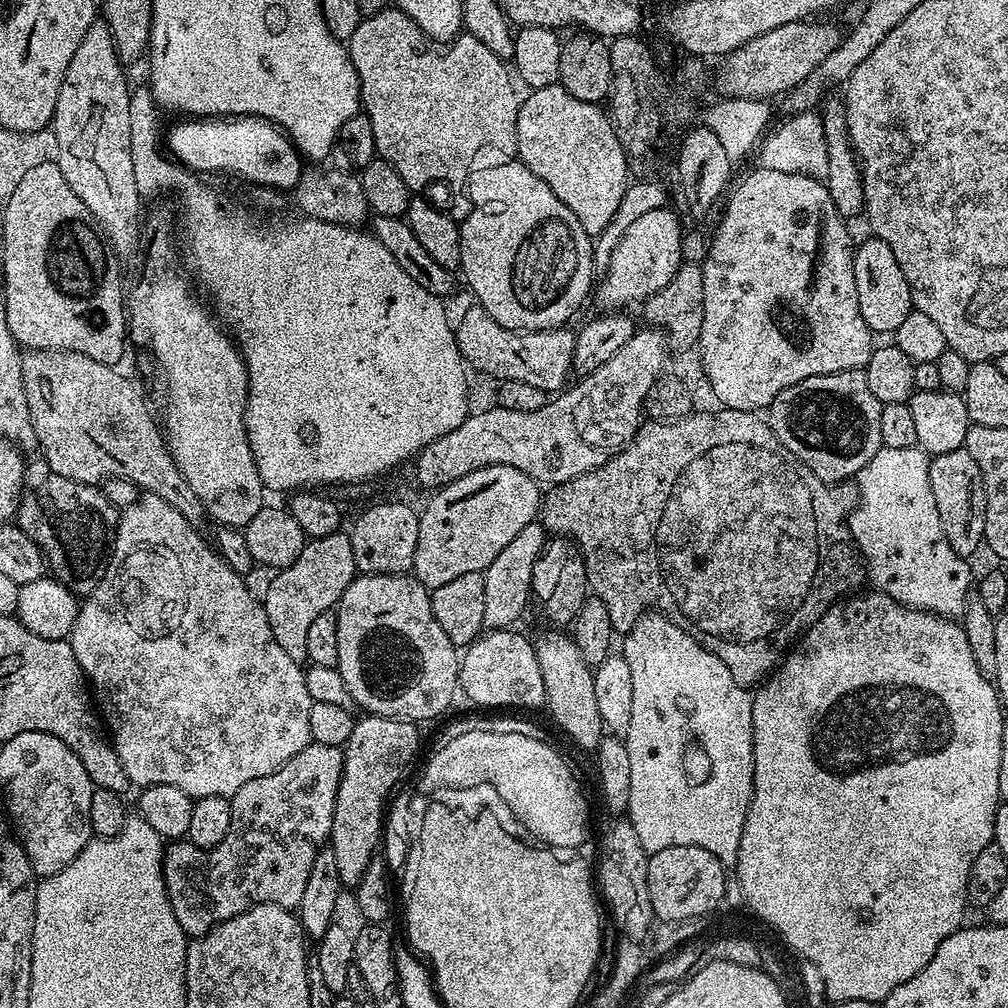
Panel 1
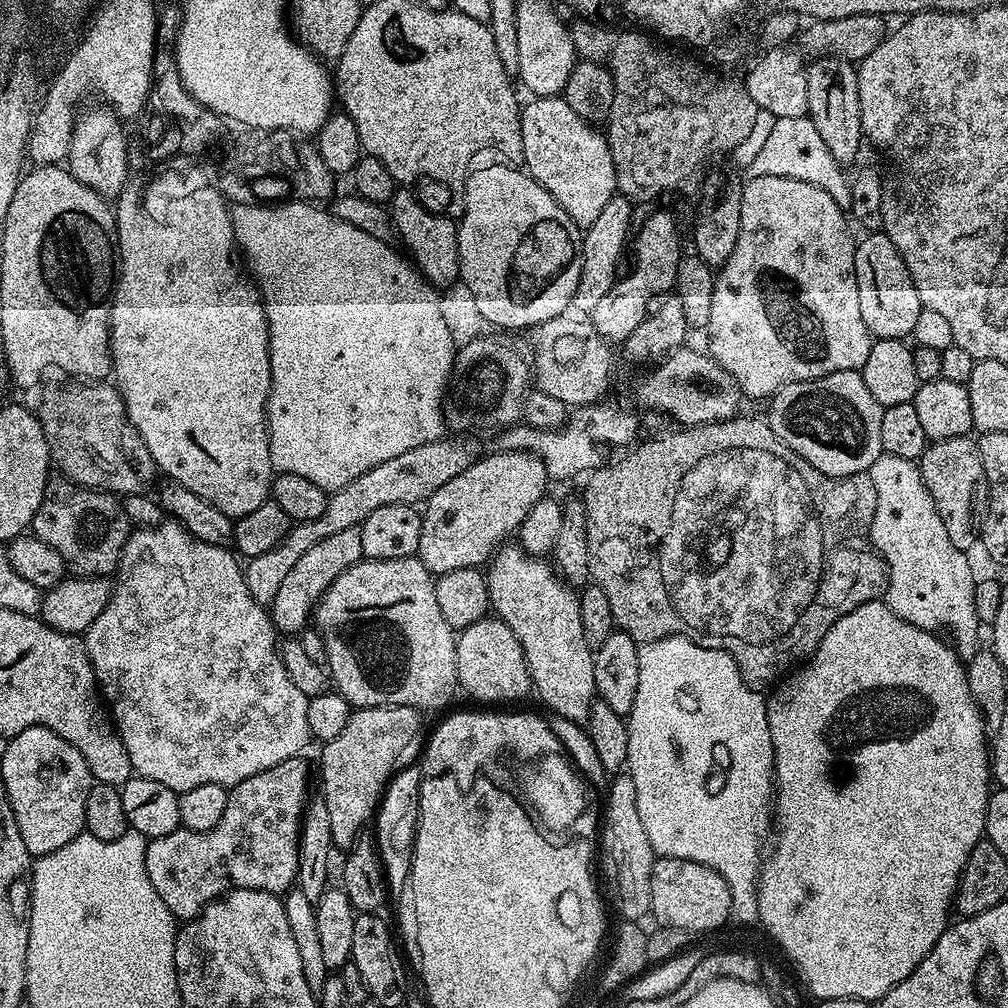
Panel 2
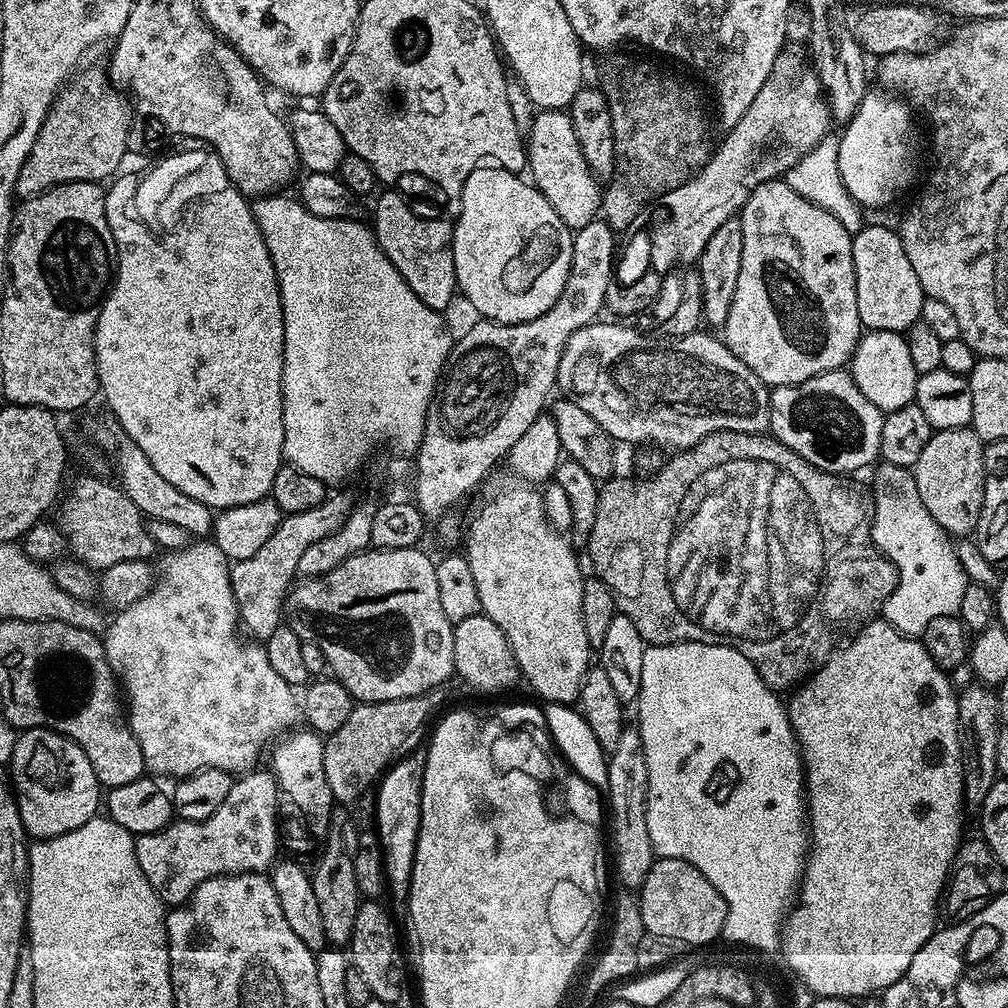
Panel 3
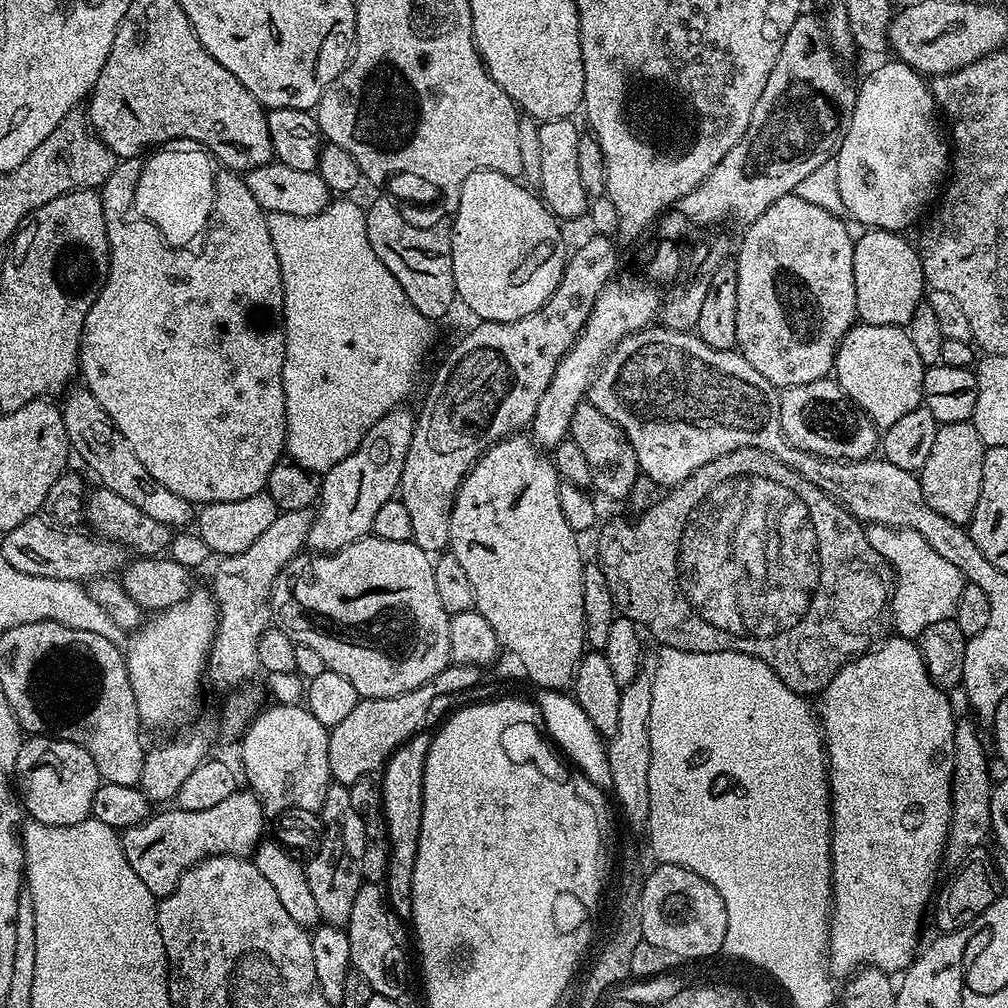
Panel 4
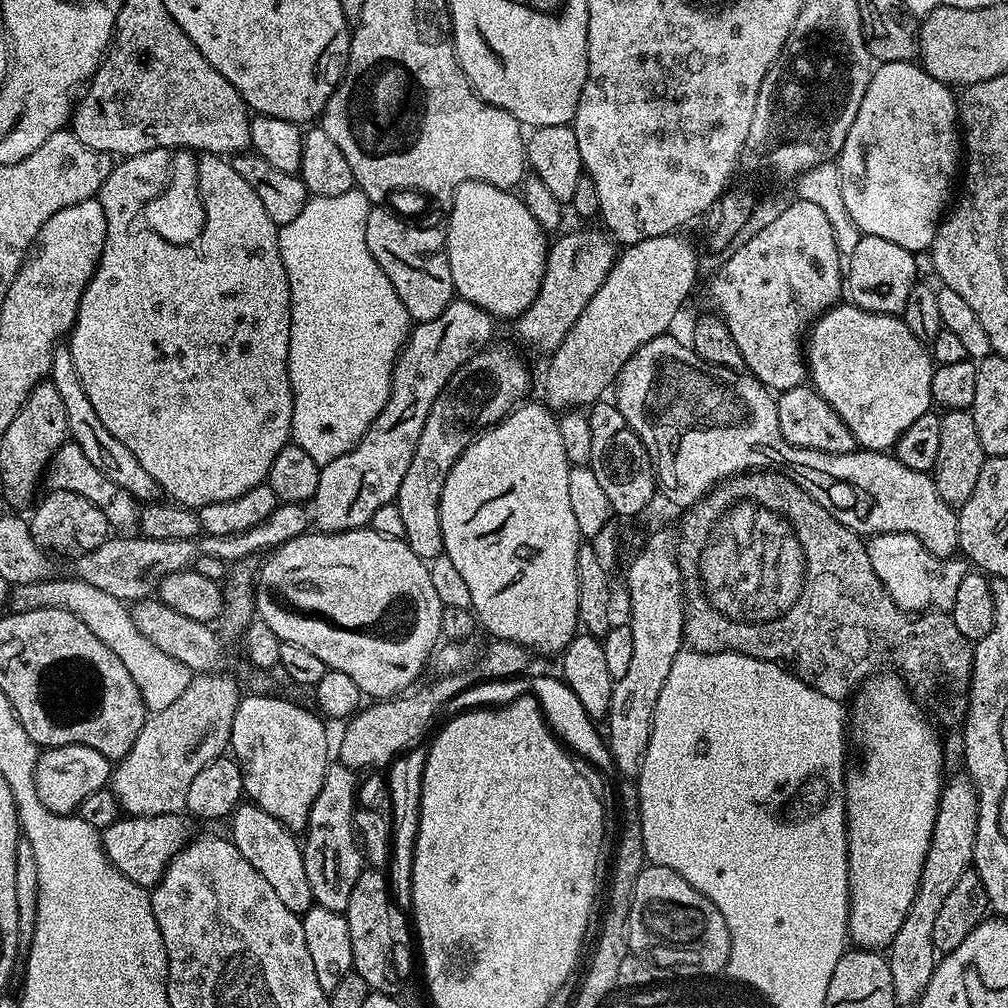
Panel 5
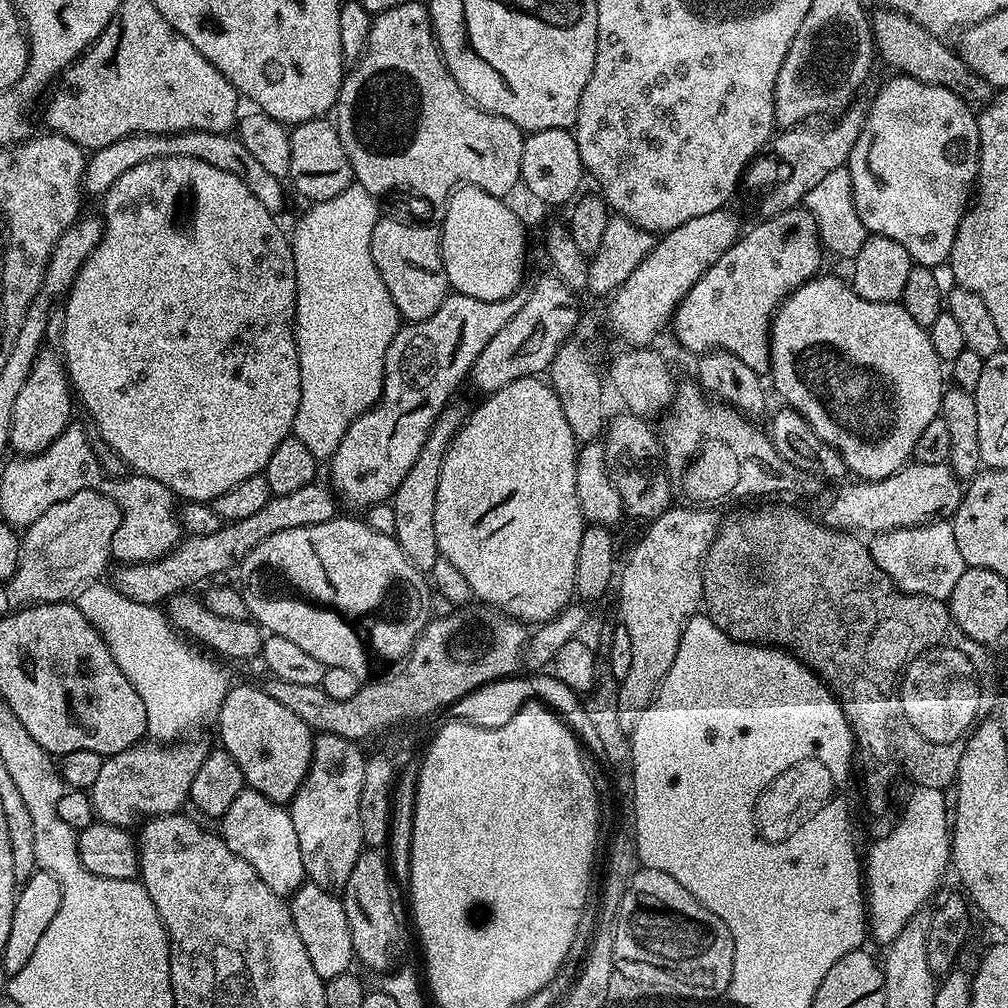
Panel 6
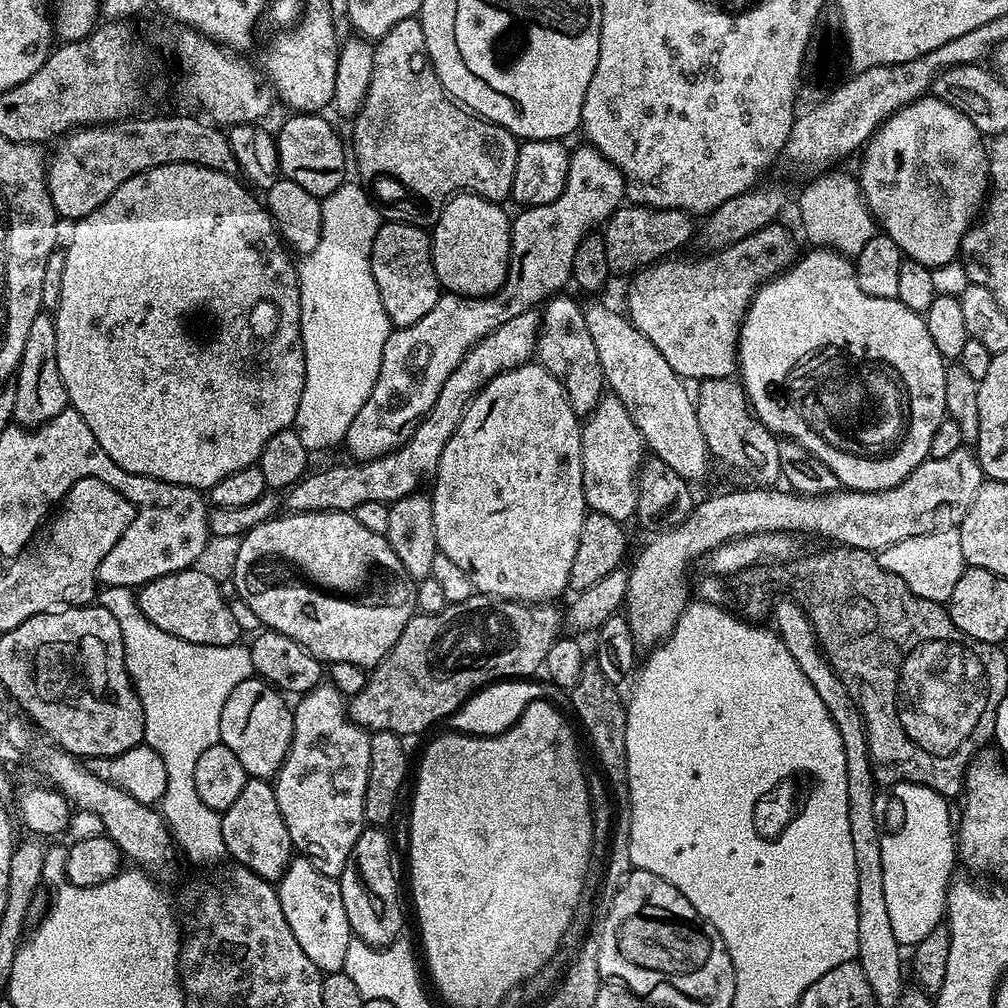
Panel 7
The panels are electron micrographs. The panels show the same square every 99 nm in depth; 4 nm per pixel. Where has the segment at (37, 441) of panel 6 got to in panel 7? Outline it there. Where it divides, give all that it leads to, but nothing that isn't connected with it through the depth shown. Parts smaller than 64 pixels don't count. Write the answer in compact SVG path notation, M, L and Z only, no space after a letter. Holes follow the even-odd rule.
M40 311L30 325L26 346L22 346L20 365L16 367L14 387L16 397L12 418L17 425L37 428L39 424L50 422L50 418L62 414L62 410L69 407L66 386L62 382L62 374L58 374L58 338L56 321L51 311Z

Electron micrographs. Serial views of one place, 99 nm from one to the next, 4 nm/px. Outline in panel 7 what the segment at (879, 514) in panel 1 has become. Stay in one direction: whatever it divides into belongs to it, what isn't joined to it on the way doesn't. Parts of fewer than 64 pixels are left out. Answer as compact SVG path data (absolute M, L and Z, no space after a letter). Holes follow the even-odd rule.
M942 528L938 532L903 539L881 549L876 557L879 565L902 578L913 594L941 602L948 601L950 594L954 594L954 586L958 578L962 578L966 567L960 534L954 528Z

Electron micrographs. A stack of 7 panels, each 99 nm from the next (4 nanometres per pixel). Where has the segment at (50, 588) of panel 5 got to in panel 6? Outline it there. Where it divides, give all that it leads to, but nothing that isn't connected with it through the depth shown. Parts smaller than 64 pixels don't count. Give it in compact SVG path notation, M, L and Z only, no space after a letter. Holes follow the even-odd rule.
M108 582L84 585L76 593L74 603L100 631L114 662L118 662L118 670L126 674L126 682L138 690L138 698L146 706L147 735L153 741L183 741L196 734L203 724L217 719L230 687L225 665L211 655L195 652L193 645L181 639L157 605L134 602L134 598L126 598L126 594Z

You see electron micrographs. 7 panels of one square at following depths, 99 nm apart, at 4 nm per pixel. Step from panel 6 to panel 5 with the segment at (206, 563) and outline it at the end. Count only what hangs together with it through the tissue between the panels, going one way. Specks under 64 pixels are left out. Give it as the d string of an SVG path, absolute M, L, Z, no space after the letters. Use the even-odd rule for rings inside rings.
M277 503L270 518L262 518L258 526L252 526L242 534L226 534L225 536L201 535L198 540L149 540L143 534L124 534L119 538L103 540L94 550L75 557L75 575L81 580L90 582L98 590L110 594L110 598L118 598L125 602L149 599L159 589L160 584L175 572L191 569L199 555L209 555L227 562L244 560L258 552L277 548L290 538L298 538L309 531L310 512L302 504Z

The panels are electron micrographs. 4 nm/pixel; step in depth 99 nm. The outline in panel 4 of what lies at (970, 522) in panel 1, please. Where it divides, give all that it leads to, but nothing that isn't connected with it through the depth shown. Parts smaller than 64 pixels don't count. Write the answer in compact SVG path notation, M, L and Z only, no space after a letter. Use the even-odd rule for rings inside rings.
M971 421L943 424L935 435L924 467L919 470L918 479L927 504L955 524L967 525L977 508L981 494L984 450L981 436Z

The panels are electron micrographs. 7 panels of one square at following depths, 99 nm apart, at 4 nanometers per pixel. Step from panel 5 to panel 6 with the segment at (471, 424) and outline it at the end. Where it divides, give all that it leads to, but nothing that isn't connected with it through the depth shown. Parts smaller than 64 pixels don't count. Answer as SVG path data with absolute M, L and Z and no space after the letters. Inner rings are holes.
M449 406L440 413L436 424L432 427L432 432L426 438L426 442L414 462L414 466L410 466L410 471L406 473L406 478L402 478L398 490L393 492L390 497L390 503L394 510L394 530L396 531L395 538L398 546L402 546L402 554L406 554L406 558L410 558L410 562L415 568L425 574L431 573L434 562L441 559L438 534L434 530L434 502L438 498L438 478L442 474L444 456L448 453L450 445L452 445L452 437L460 431L460 426L465 419L465 409L455 408L455 406Z

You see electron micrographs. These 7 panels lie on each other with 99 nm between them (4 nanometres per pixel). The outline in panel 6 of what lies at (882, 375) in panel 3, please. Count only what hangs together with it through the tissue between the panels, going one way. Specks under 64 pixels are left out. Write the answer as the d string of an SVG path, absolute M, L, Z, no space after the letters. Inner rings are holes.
M817 274L800 288L791 292L782 301L776 310L776 315L772 317L772 330L770 333L770 377L772 384L776 387L778 395L784 399L783 403L806 418L806 422L831 448L836 448L838 454L844 459L844 467L853 477L864 482L875 482L884 480L899 472L905 464L912 460L914 442L918 442L922 430L926 430L926 425L934 422L934 418L940 415L940 404L943 402L943 394L946 389L946 368L934 354L934 346L928 337L928 329L918 326L914 318L906 312L900 302L887 304L886 302L870 302L862 298L853 290L851 283L847 279L839 280L836 276L824 276ZM812 340L832 340L832 344L840 344L848 356L856 356L860 364L872 364L872 368L880 368L884 372L884 380L892 380L896 384L896 400L880 400L880 428L888 428L888 440L880 440L880 444L864 444L860 436L852 436L844 424L852 420L848 412L852 408L860 408L860 428L868 428L868 412L864 412L864 404L860 400L828 400L824 392L832 392L836 396L836 384L824 384L824 376L792 376L792 356L804 348L804 344L812 344Z

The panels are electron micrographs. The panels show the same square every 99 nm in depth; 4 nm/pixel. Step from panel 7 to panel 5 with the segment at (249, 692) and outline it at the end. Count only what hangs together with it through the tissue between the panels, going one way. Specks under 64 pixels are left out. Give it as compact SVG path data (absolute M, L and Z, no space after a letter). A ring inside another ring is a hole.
M279 694L245 695L234 710L230 752L244 776L244 796L252 798L255 797L252 795L256 788L268 788L267 810L281 818L307 817L308 811L314 806L314 798L318 798L318 790L322 790L324 775L328 773L328 732L324 729L325 721L315 711L312 712L307 712L302 705L295 704L292 700L283 700Z

